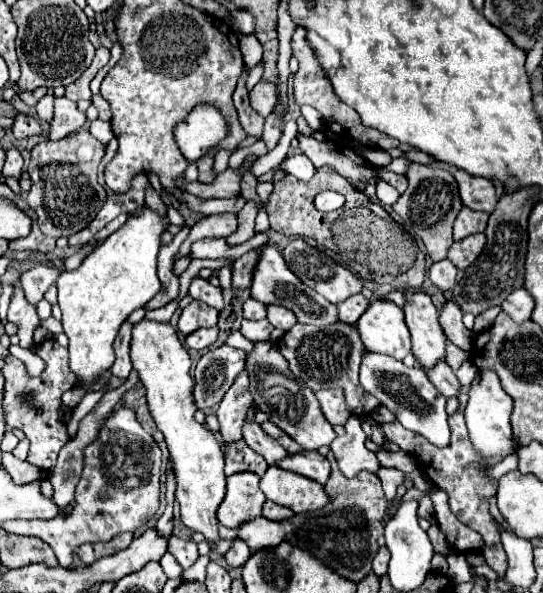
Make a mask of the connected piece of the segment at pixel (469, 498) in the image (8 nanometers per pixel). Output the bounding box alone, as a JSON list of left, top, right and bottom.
[383,391,507,577]

